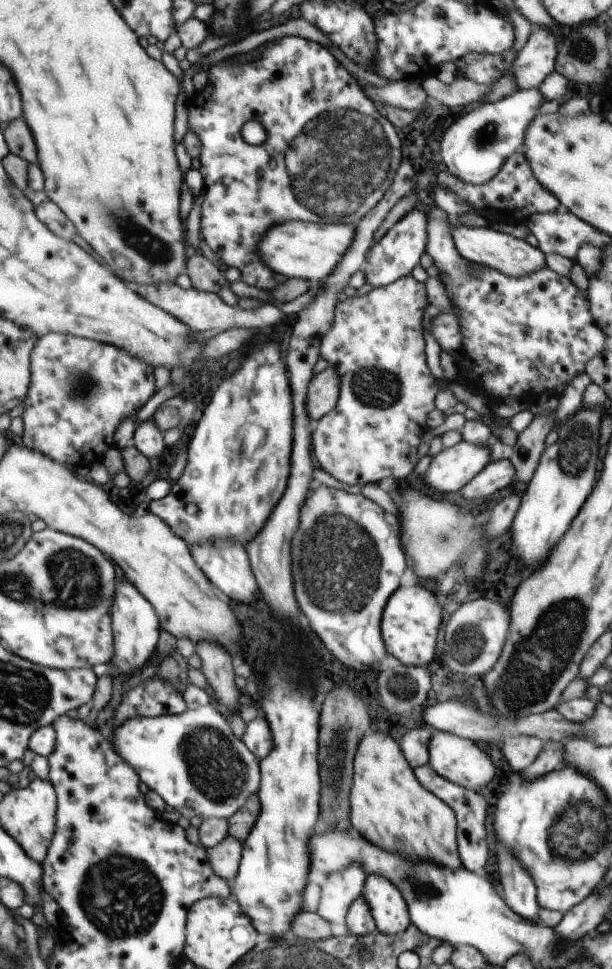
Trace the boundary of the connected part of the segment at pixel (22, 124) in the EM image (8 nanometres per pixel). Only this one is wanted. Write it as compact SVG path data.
M20 116L2 128L9 152L28 163L38 163L37 146L25 118Z

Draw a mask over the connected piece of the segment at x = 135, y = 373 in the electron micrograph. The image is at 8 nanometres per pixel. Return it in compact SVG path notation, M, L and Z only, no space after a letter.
M50 333L40 337L35 344L34 352L31 354L31 374L32 381L30 382L29 392L24 401L24 410L21 414L24 423L24 432L20 437L23 444L31 448L33 451L40 451L49 459L55 460L57 463L64 465L72 464L74 468L78 466L90 466L96 462L102 462L102 457L108 450L116 450L114 441L114 432L116 432L118 425L123 418L130 416L133 410L138 411L150 396L152 397L154 391L154 367L145 363L143 360L134 358L128 351L119 349L118 347L101 343L92 339L77 337L76 335L67 335L62 333Z

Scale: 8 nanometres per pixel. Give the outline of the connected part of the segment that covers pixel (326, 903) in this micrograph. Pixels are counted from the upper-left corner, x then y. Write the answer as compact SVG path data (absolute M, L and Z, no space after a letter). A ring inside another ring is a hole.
M351 862L342 870L337 870L330 874L328 882L322 886L321 899L317 913L330 924L346 924L347 910L351 907L352 902L362 895L363 886L367 874L360 863Z

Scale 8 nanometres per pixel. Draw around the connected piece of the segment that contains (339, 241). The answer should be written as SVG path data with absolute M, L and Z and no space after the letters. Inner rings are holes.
M288 221L270 227L258 242L259 255L267 267L289 279L324 281L354 242L357 225L354 223L311 223Z

